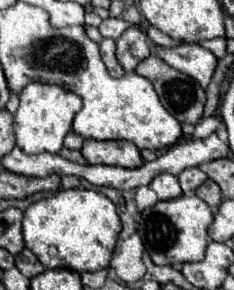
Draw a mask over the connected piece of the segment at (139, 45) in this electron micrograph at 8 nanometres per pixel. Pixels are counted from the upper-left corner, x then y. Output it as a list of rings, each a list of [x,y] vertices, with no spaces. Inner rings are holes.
[[[129,27],[119,39],[117,39],[117,61],[125,71],[133,71],[139,61],[147,59],[151,53],[147,35],[137,29],[137,27]]]

